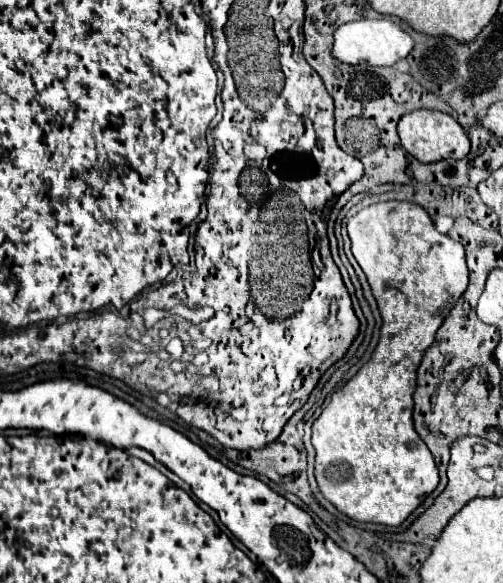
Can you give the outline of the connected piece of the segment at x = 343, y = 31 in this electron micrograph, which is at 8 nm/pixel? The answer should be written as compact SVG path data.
M389 18L379 20L359 20L341 24L333 34L333 58L343 64L369 64L369 66L393 66L397 60L403 60L413 50L413 38L399 28Z

